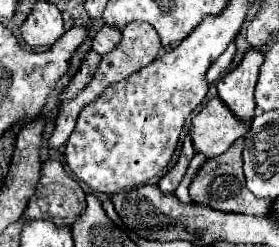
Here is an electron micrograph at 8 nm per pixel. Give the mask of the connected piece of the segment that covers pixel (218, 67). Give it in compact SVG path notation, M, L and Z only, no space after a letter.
M231 42L231 44L227 46L227 50L213 62L213 68L209 68L209 72L207 72L207 82L209 82L209 84L213 84L223 72L227 72L227 68L229 68L231 62L233 62L235 50L237 50L237 44Z

